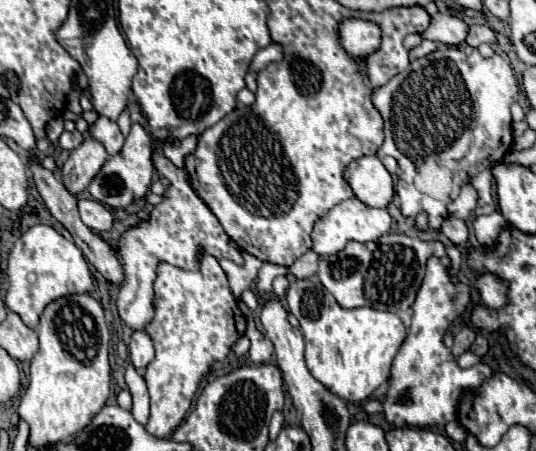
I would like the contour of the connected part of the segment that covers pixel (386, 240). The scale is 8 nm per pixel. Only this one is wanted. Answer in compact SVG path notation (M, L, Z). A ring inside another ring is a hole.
M386 233L378 241L370 243L350 241L340 253L322 257L318 267L318 279L346 309L372 307L404 315L414 303L418 285L422 285L426 273L426 259L430 255L444 257L444 245L438 241L426 243L420 239L410 239L406 235Z

